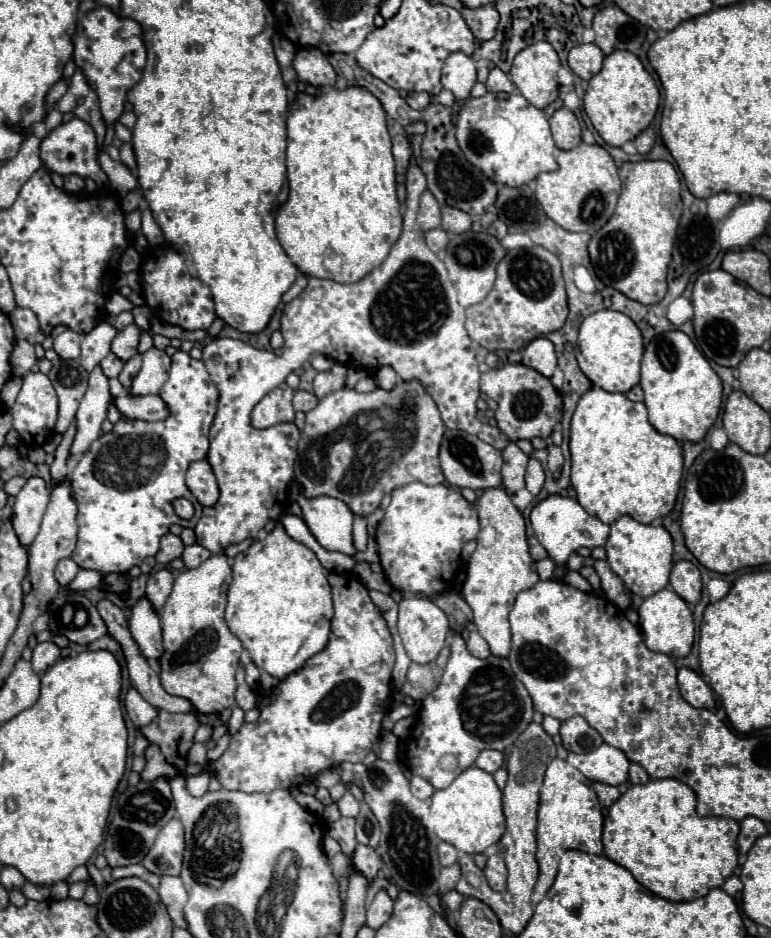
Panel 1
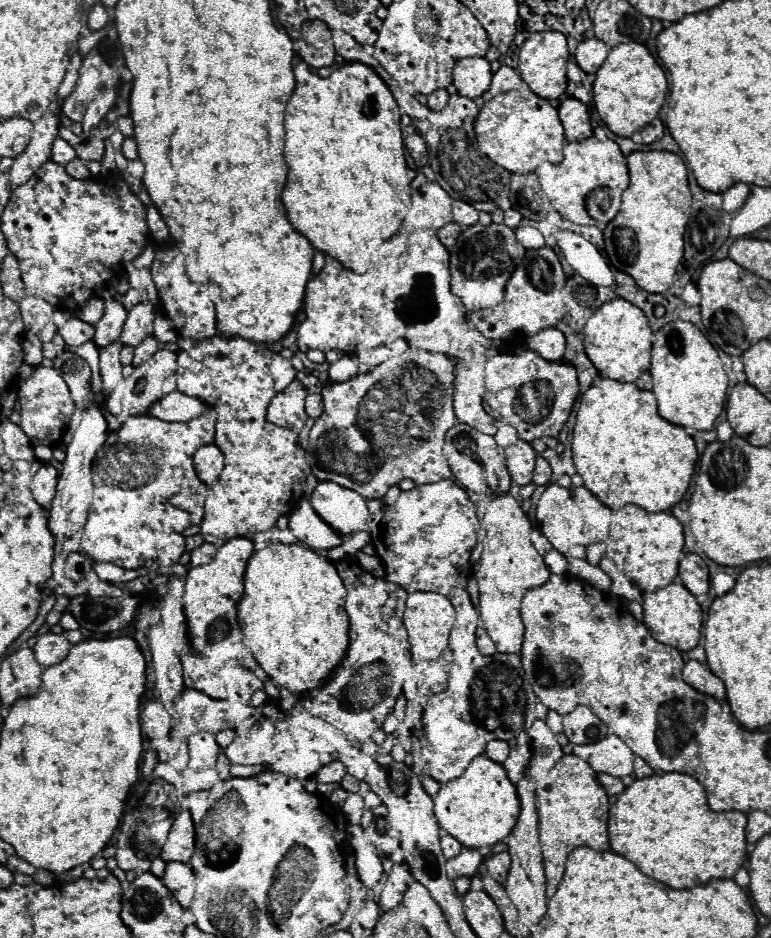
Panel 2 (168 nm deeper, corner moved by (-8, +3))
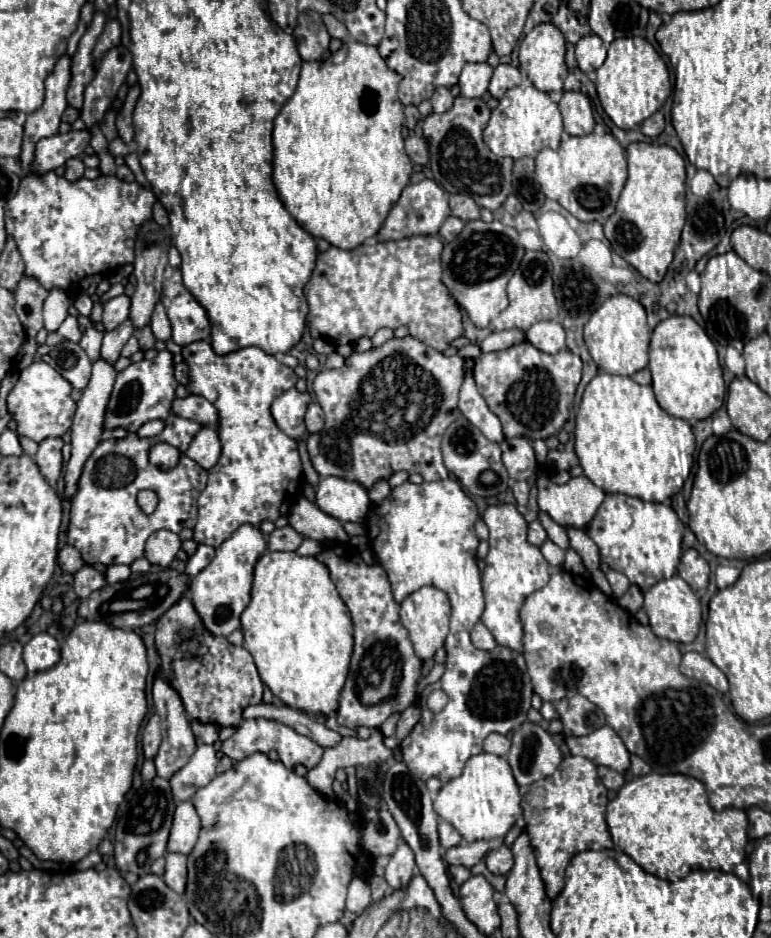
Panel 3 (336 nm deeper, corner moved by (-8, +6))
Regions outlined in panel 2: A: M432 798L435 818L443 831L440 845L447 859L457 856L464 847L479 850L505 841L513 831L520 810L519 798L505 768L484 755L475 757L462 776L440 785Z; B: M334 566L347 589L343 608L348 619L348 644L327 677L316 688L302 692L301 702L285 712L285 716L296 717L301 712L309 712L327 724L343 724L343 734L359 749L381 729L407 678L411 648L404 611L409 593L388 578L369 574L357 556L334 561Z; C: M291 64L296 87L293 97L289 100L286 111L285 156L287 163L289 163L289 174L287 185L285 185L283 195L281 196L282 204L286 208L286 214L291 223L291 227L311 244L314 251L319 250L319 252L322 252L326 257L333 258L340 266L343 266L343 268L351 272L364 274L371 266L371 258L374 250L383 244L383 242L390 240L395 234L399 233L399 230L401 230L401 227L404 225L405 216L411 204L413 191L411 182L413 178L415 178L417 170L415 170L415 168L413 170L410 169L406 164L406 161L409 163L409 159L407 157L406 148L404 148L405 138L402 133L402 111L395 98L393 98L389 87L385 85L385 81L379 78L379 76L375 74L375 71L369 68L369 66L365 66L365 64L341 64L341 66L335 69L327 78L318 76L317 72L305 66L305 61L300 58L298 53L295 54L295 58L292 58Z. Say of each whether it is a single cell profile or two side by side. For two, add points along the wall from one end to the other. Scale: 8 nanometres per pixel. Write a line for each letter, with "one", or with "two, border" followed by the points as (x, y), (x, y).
A: two, border (443, 833), (446, 832), (451, 835), (463, 847)
B: one
C: one

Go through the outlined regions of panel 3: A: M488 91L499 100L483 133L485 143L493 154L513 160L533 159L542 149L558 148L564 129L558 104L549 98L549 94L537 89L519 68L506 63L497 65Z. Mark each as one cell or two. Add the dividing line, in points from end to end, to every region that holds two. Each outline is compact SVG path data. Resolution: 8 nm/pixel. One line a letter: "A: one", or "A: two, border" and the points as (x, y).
A: two, border (527, 79), (511, 87), (498, 99)

